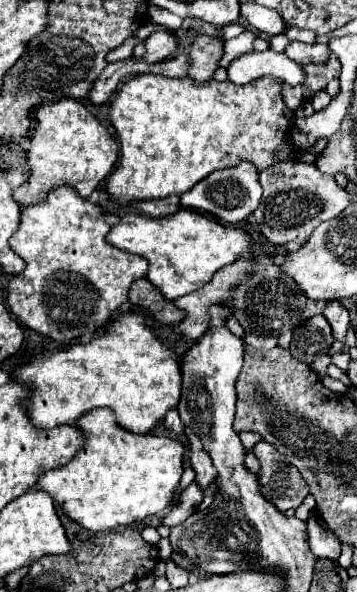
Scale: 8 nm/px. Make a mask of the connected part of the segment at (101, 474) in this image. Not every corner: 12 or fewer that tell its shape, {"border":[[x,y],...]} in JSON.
{"border":[[110,408],[42,474],[74,522],[104,532],[172,506],[184,444],[134,434]]}

